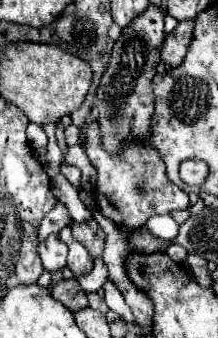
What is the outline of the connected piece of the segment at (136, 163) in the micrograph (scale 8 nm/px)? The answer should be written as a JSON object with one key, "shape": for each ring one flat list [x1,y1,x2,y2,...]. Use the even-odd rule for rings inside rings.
{"shape":[[91,122,87,126,81,146,97,170,97,206,101,214,109,218,113,224,137,230,145,226,145,222,155,214,171,214,175,210,185,210,189,206,189,196,167,178,165,162,159,158,159,152,151,144,149,148,125,148,121,156,109,156,109,152,101,148,101,134,97,132,97,124],[137,184,145,184,145,192,137,192]]}

